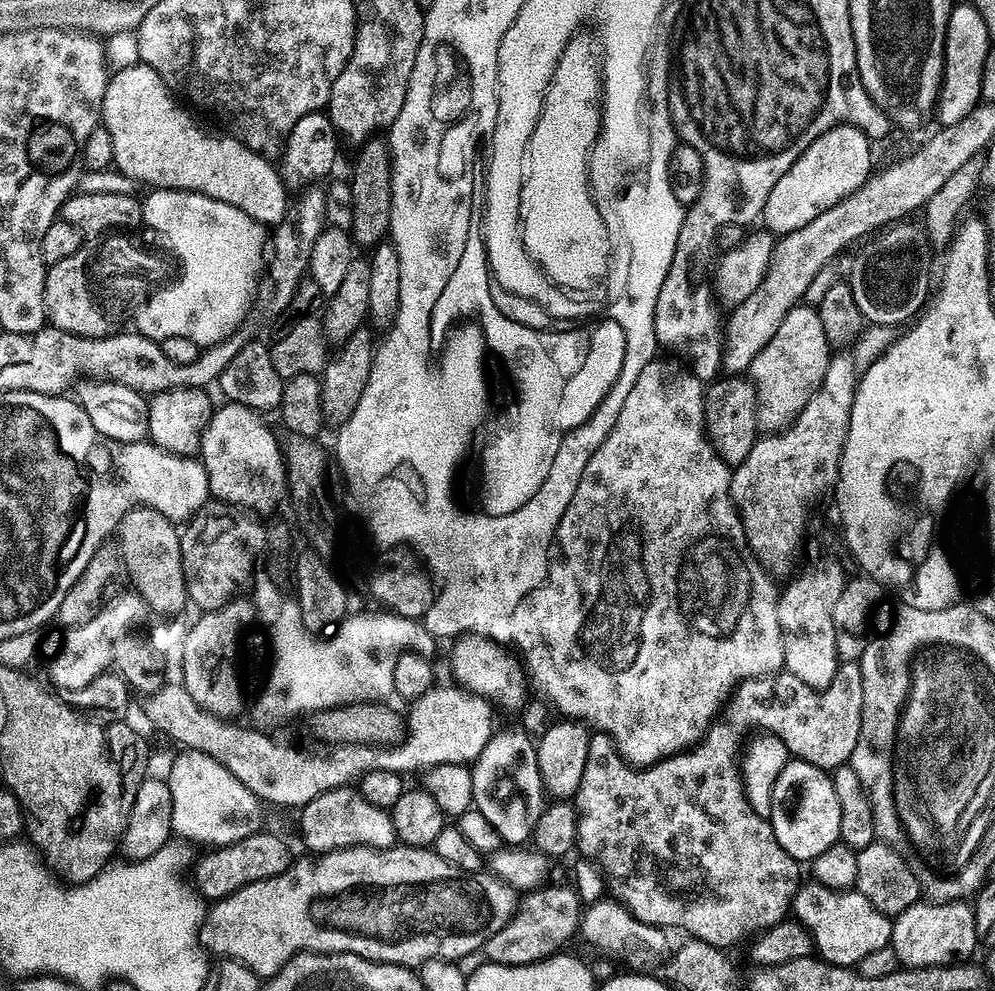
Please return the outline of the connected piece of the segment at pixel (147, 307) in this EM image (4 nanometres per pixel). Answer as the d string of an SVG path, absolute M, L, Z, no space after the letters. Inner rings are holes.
M154 188L143 197L144 224L154 231L161 232L168 244L180 255L180 264L184 273L180 276L180 285L176 292L157 290L148 297L141 311L134 317L135 331L141 336L157 342L166 338L190 338L200 349L213 348L224 340L233 339L236 331L244 324L248 311L252 308L252 299L256 296L256 287L260 284L260 275L264 272L264 243L270 236L265 225L258 223L250 214L218 202L209 196L197 192L180 192L176 188Z

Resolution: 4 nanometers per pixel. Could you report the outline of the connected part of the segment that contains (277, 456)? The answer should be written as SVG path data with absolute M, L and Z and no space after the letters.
M231 402L221 405L213 411L198 453L209 478L211 495L231 507L268 516L290 496L281 441L278 436L276 440L271 426L264 421L267 419L253 408Z

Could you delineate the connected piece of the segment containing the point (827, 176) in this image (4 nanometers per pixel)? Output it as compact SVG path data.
M840 124L814 138L798 162L794 162L778 182L774 182L774 190L770 190L762 213L763 227L777 237L802 230L806 222L814 222L818 214L854 194L854 190L864 185L874 171L871 147L873 145L866 133L852 124Z

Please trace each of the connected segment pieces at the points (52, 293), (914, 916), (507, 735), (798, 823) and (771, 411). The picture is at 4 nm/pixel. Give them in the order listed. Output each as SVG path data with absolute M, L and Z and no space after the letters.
M85 244L69 258L62 258L60 262L49 265L44 302L45 313L53 327L64 329L67 333L72 333L75 336L100 340L111 335L112 322L102 312L94 297L88 271L93 256L93 247Z
M917 902L892 920L892 942L904 968L939 968L973 959L972 951L978 948L976 914L968 902L933 904Z
M523 730L497 731L486 742L482 754L471 765L474 807L498 830L501 841L508 846L520 846L531 837L534 822L538 822L546 807L546 793L540 781L538 758L533 737Z
M789 759L784 765L778 782L774 782L772 791L772 815L770 817L774 838L798 862L810 862L826 850L826 846L837 843L840 838L840 815L838 814L838 794L834 794L831 775L825 769L814 766L805 760Z
M804 302L797 304L788 311L786 318L782 318L782 326L778 326L774 338L762 346L750 369L756 391L756 422L765 433L780 434L795 424L813 394L822 386L829 359L830 345L826 330L822 330L819 311Z

